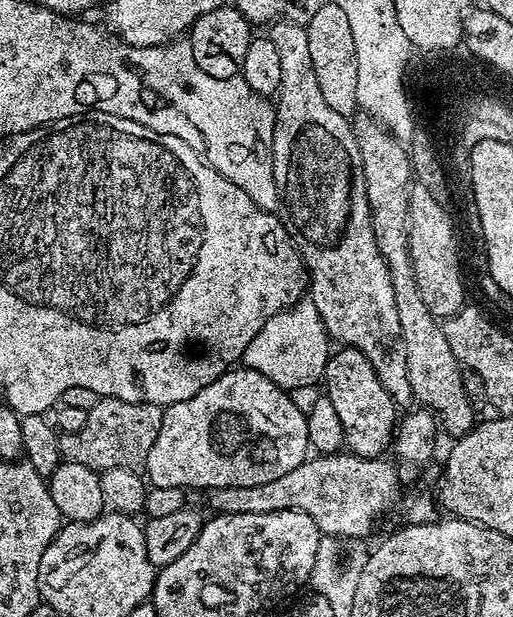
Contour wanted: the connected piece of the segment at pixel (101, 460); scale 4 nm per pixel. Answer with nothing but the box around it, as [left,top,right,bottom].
[60,397,162,473]

